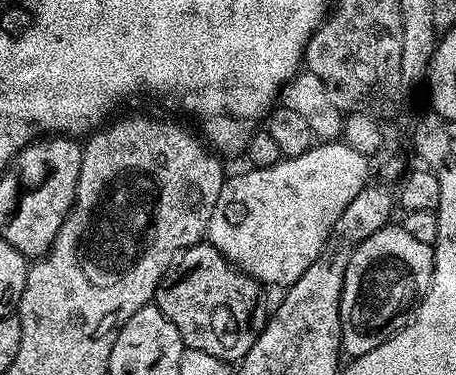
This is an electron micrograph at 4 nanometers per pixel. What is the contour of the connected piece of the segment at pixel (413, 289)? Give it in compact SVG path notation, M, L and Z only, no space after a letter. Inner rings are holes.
M390 224L363 239L353 248L353 255L349 257L343 280L343 292L339 304L342 351L346 355L349 354L350 359L355 359L371 352L371 348L379 348L379 344L383 344L383 340L396 334L402 323L410 317L411 311L424 298L432 279L433 247L421 243L420 240L414 240L405 231L404 225Z

